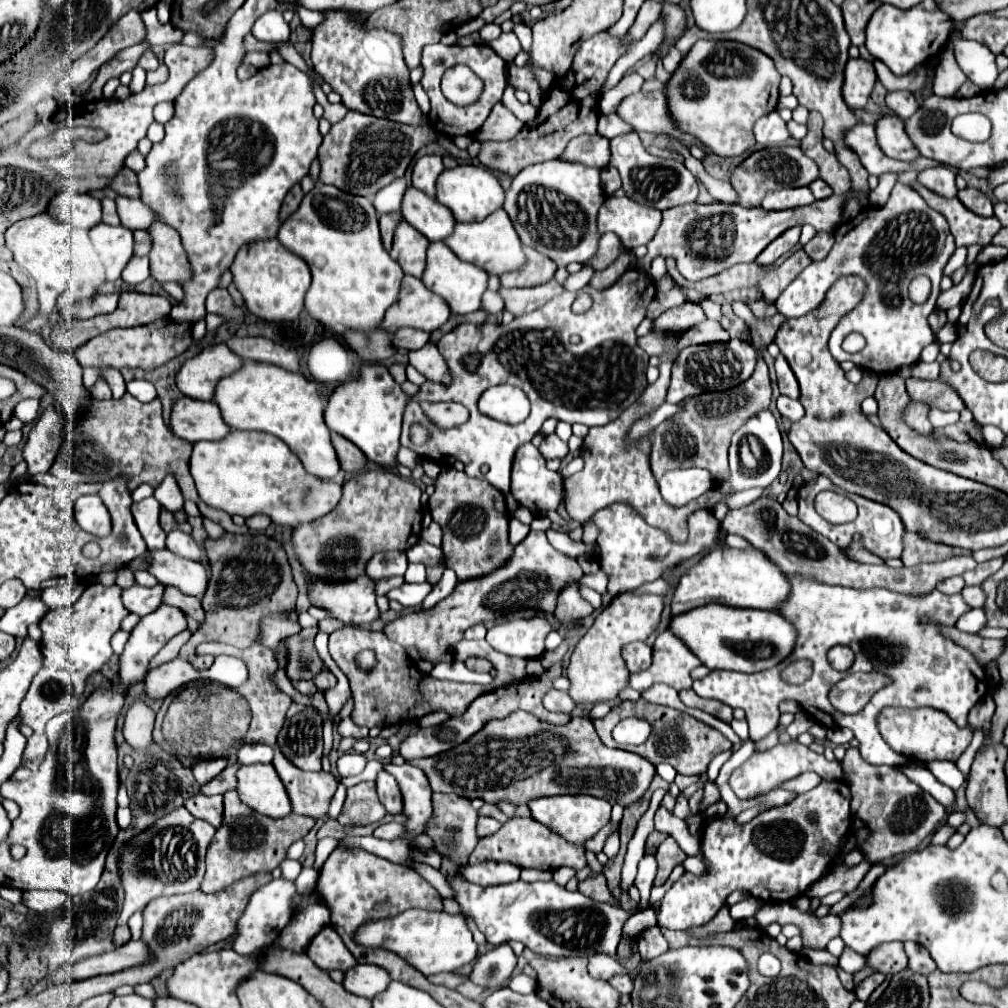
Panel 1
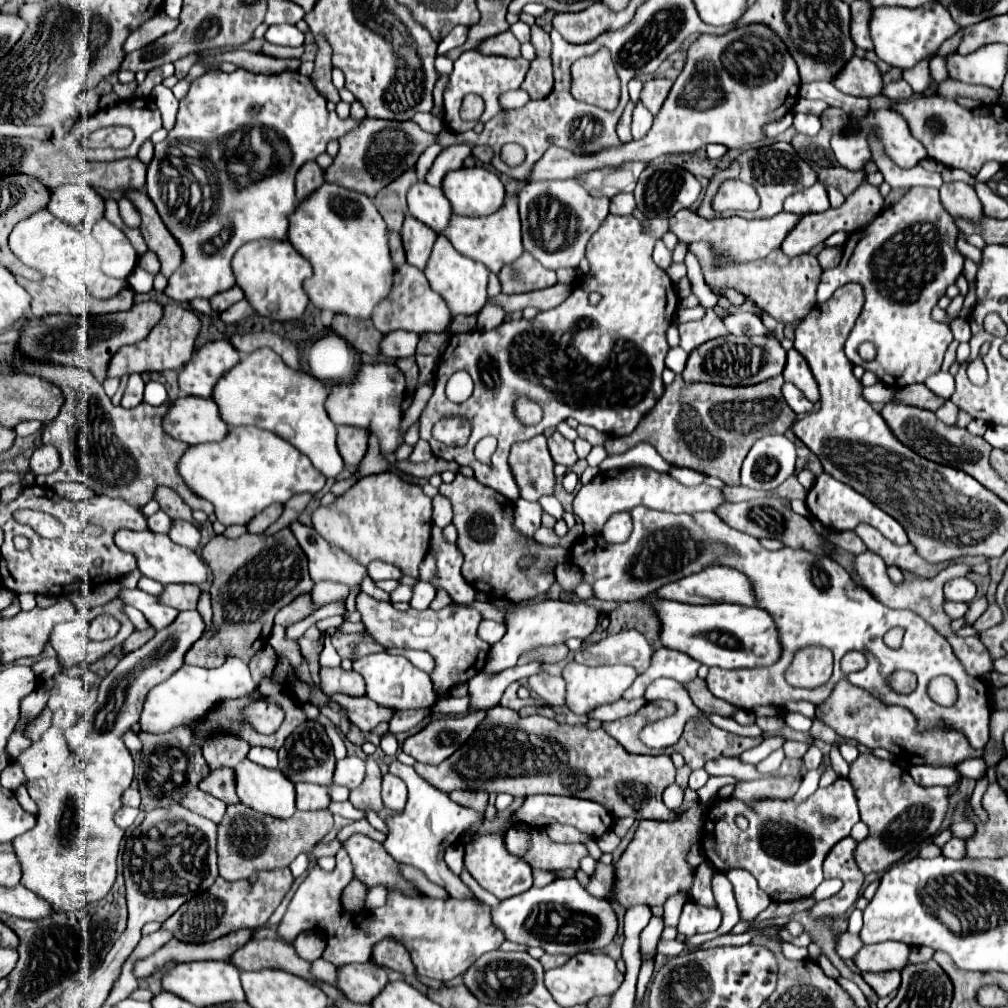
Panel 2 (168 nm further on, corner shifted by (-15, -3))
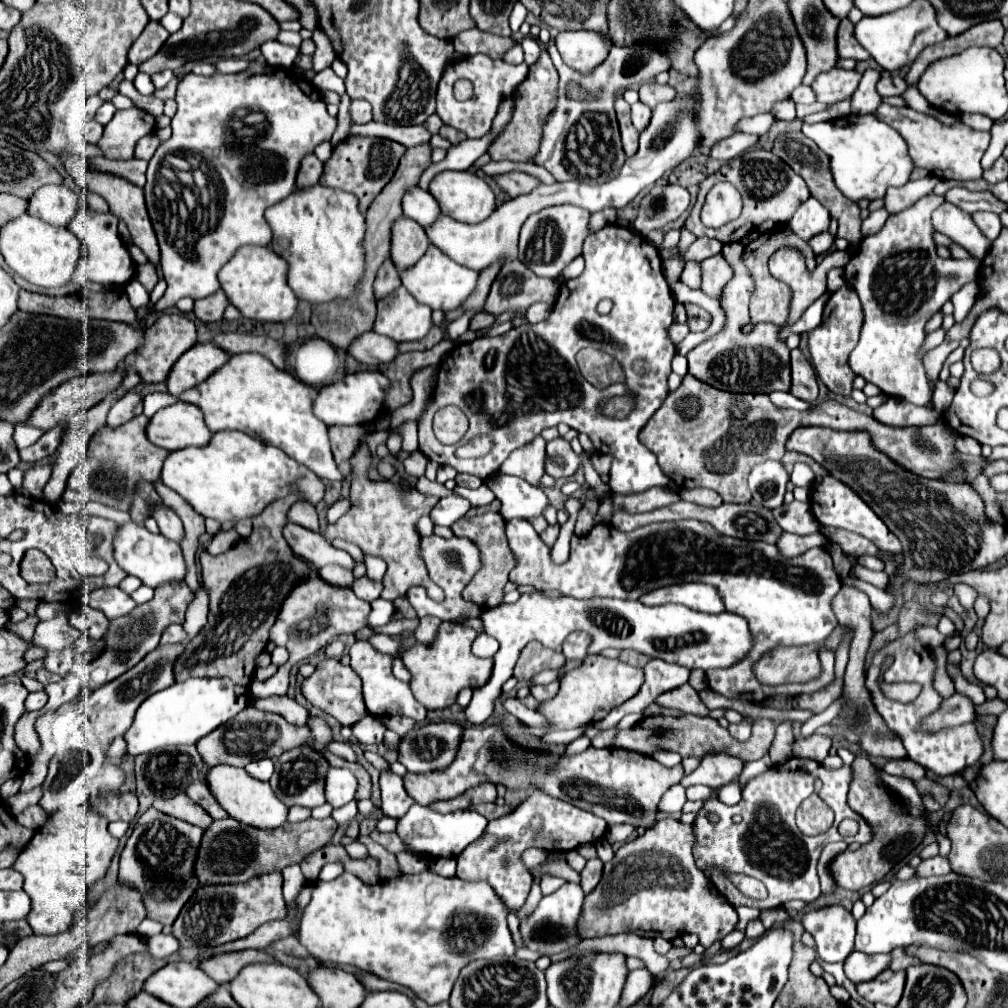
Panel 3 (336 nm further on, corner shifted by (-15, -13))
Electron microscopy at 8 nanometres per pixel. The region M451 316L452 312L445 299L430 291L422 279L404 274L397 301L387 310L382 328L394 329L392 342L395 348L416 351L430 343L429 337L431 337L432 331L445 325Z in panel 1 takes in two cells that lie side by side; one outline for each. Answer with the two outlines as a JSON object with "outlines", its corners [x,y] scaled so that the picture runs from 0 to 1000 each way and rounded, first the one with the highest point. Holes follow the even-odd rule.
{"outlines":[[[[401,272],[394,299],[384,308],[379,325],[408,324],[428,331],[447,313],[441,297],[427,289],[419,277]]],[[[400,324],[391,326],[389,339],[392,345],[402,345],[405,348],[413,348],[413,346],[418,346],[418,344],[427,340],[426,334],[428,334],[428,332],[425,328]]]]}

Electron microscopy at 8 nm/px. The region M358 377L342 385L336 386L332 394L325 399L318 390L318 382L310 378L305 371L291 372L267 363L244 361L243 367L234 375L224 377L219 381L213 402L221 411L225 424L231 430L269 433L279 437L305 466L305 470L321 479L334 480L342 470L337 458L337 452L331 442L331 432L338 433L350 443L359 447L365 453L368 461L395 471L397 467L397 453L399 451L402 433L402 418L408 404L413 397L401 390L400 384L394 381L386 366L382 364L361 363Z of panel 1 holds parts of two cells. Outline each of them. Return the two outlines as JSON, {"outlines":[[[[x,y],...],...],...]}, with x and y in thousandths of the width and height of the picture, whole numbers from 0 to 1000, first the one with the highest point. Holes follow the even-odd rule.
{"outlines":[[[[242,358],[241,364],[232,372],[222,374],[217,378],[211,399],[219,408],[223,421],[229,427],[267,430],[277,434],[303,462],[303,466],[318,475],[331,476],[339,466],[334,454],[334,448],[328,438],[328,429],[322,421],[321,408],[323,396],[316,390],[315,379],[308,375],[303,368],[289,369],[265,360]]],[[[358,360],[355,374],[333,383],[323,396],[321,408],[322,421],[327,429],[335,430],[362,449],[365,457],[392,467],[394,449],[399,430],[399,415],[410,394],[398,387],[397,381],[391,378],[383,363],[379,361]]]]}

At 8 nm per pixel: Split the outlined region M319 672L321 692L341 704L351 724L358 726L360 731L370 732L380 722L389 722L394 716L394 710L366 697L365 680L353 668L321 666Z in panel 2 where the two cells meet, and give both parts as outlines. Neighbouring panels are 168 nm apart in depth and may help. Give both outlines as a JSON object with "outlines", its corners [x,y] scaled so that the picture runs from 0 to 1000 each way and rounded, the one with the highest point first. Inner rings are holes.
{"outlines":[[[[318,661],[316,683],[324,691],[343,689],[358,691],[363,688],[362,675],[350,663],[341,665],[339,661]]],[[[330,689],[329,692],[334,698],[338,698],[342,702],[348,718],[355,720],[357,725],[367,726],[377,716],[386,716],[391,710],[391,704],[373,698],[363,689],[358,691]]]]}

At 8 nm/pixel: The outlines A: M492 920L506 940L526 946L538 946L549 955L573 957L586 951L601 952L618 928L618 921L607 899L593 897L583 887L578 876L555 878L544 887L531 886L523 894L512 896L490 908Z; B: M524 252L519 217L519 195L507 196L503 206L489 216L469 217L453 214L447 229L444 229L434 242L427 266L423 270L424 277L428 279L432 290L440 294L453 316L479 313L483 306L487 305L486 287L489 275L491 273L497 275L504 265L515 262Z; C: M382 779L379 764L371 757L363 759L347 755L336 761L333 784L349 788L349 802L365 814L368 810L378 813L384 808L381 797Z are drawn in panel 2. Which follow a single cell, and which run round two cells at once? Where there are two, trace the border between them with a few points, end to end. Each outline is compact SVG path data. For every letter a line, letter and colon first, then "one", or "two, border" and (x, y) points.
A: one
B: two, border (443, 233), (460, 253), (479, 261), (490, 273)
C: two, border (365, 759), (363, 780), (350, 791)

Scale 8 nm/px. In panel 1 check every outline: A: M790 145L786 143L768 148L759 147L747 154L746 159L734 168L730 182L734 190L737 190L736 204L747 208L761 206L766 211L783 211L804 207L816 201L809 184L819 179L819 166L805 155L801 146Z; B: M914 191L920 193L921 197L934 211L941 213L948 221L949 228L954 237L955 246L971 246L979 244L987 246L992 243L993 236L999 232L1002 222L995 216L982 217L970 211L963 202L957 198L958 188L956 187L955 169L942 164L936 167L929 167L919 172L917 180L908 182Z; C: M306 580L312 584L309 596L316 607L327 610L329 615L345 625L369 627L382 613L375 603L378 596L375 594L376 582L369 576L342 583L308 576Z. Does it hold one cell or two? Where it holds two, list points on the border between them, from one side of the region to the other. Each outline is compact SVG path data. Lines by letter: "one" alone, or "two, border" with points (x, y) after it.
A: two, border (808, 186), (768, 191), (761, 199), (761, 205)
B: two, border (917, 181), (947, 198), (956, 196)
C: one

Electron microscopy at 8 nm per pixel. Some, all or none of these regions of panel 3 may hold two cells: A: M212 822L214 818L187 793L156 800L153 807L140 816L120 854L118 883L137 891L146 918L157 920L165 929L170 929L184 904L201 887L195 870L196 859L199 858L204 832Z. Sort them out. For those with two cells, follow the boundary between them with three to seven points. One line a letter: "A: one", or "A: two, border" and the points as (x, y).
A: two, border (153, 807), (198, 825), (204, 831)

